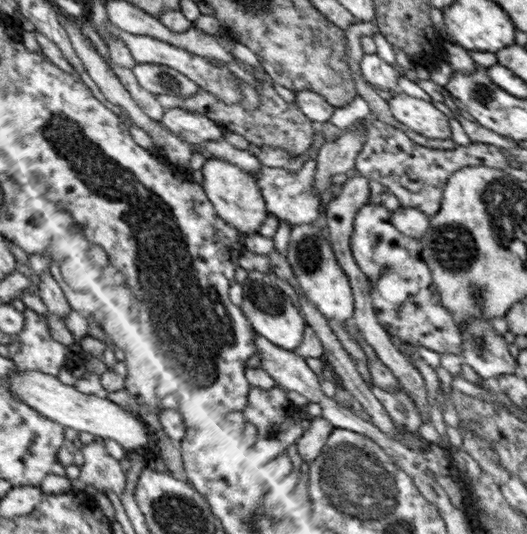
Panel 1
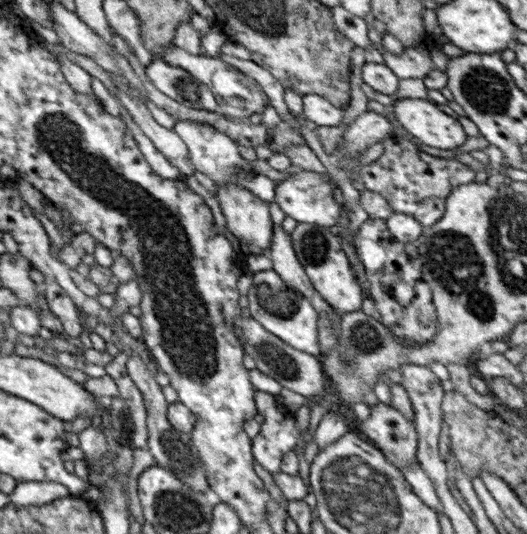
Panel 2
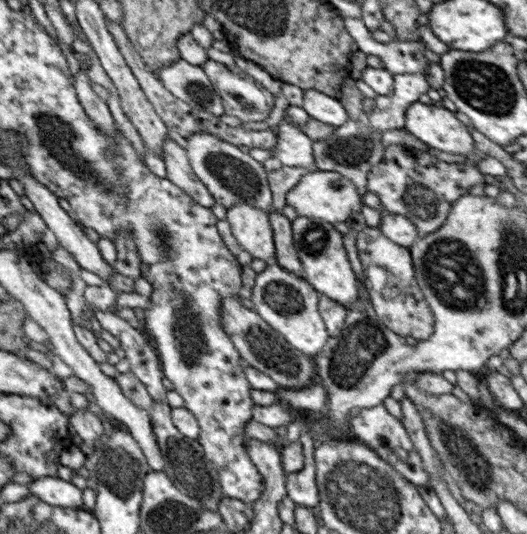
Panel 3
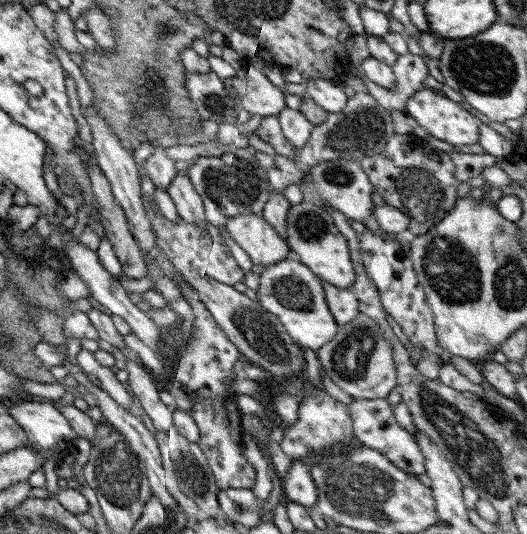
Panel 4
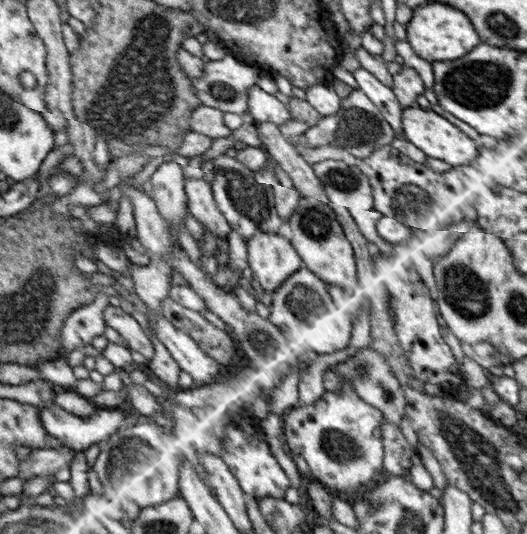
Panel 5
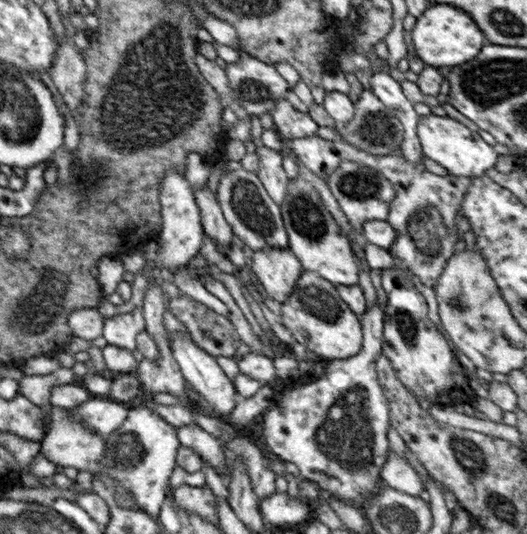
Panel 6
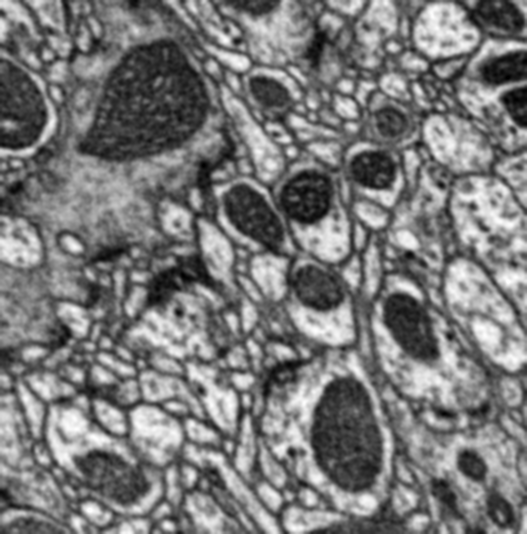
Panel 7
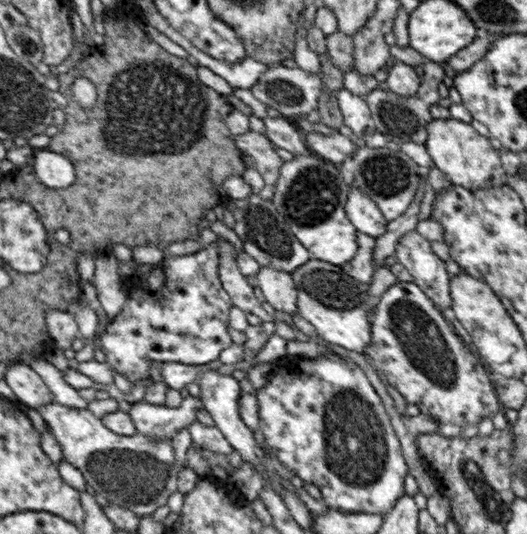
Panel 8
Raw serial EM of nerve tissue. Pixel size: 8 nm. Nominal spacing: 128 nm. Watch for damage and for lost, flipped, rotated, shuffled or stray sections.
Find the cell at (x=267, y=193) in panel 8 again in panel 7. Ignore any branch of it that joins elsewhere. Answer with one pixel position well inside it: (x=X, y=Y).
(x=270, y=163)

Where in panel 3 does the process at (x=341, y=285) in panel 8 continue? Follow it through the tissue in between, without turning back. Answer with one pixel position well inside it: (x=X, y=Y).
(x=290, y=304)

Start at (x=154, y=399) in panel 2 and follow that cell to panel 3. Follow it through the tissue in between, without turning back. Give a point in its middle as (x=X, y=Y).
(x=189, y=469)

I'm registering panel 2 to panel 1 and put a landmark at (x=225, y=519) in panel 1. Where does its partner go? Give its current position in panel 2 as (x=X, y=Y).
(x=225, y=506)

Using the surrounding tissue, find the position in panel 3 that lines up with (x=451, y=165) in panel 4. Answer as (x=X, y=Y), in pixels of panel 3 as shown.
(x=452, y=179)

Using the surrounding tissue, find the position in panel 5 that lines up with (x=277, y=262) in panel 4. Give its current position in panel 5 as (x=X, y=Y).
(x=283, y=269)

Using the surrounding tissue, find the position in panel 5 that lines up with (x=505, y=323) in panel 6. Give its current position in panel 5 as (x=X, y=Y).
(x=515, y=318)

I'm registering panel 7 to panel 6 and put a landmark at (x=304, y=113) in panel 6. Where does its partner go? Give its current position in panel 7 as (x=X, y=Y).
(x=306, y=114)

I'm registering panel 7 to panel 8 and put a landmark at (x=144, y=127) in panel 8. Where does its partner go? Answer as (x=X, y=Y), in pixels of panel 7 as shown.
(x=140, y=126)

